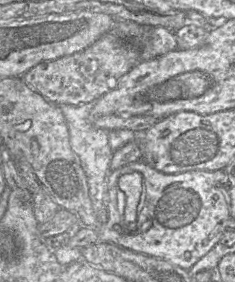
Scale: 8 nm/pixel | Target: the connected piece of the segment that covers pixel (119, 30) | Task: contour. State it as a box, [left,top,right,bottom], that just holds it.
[21,20,157,105]

